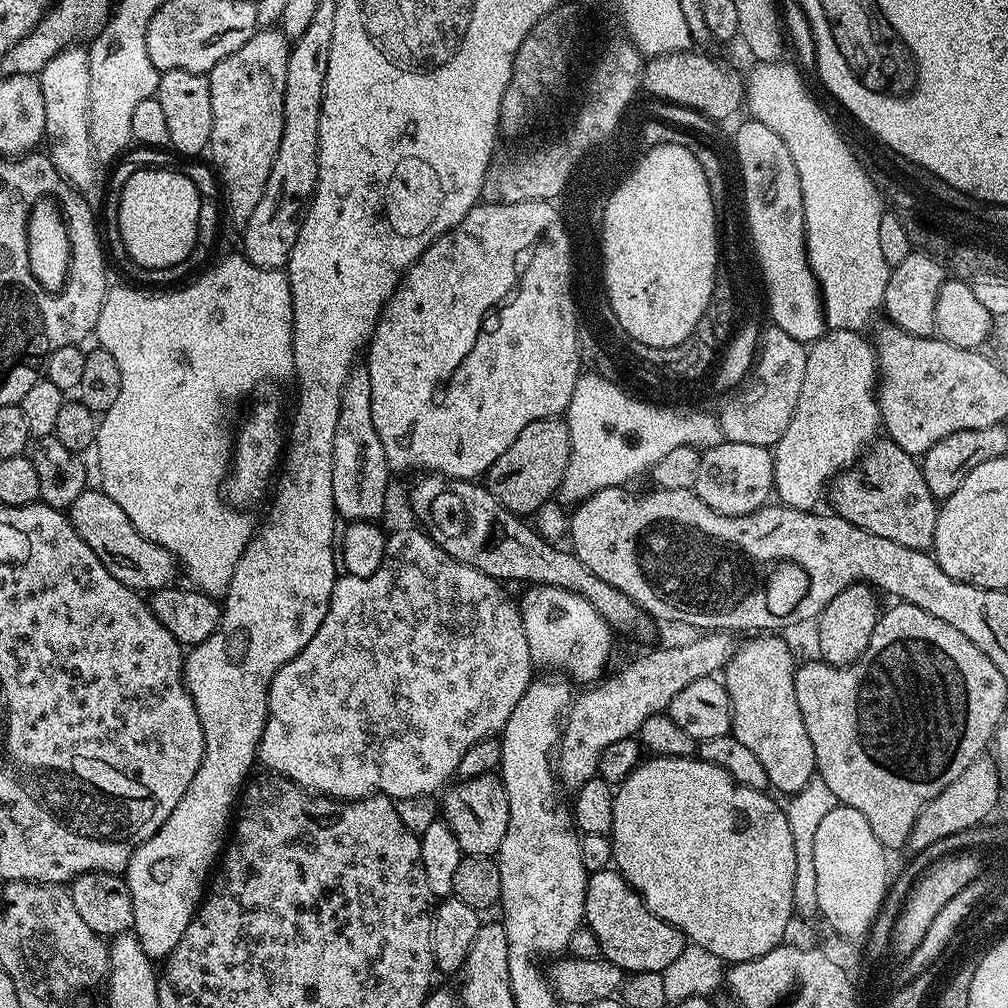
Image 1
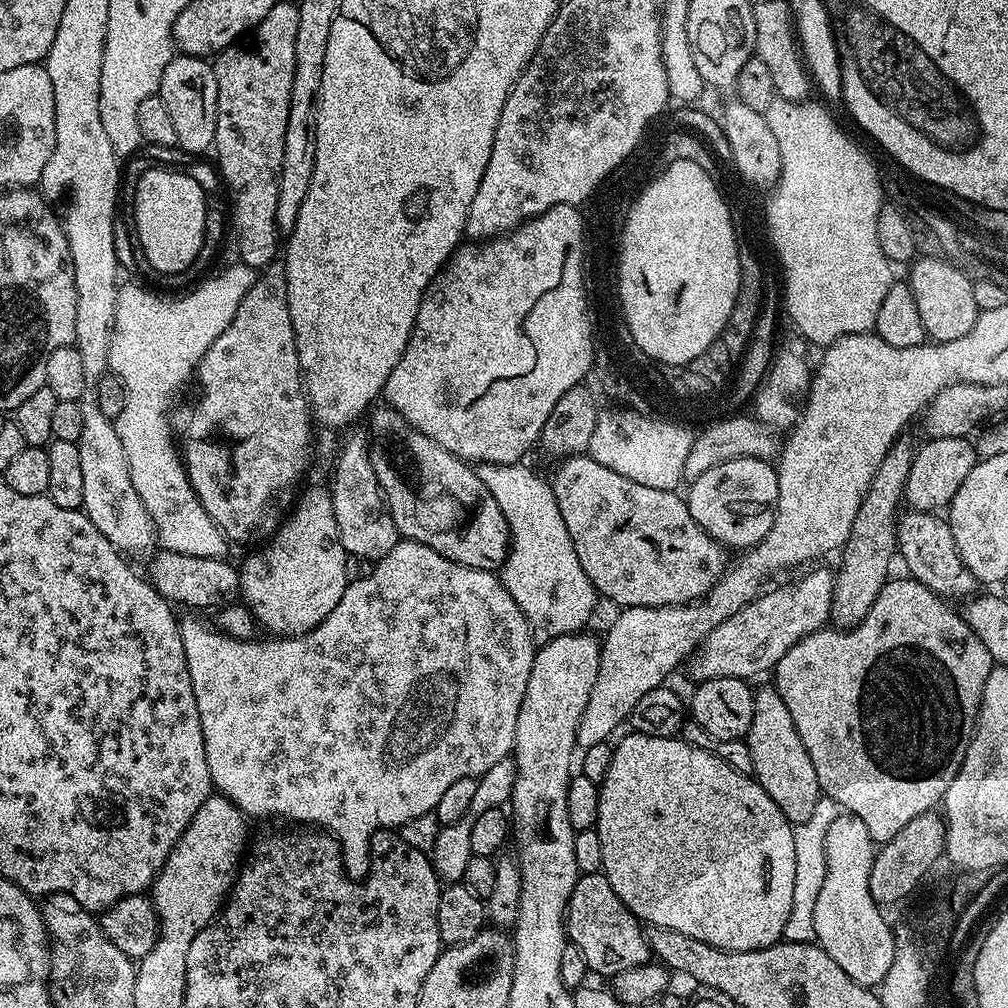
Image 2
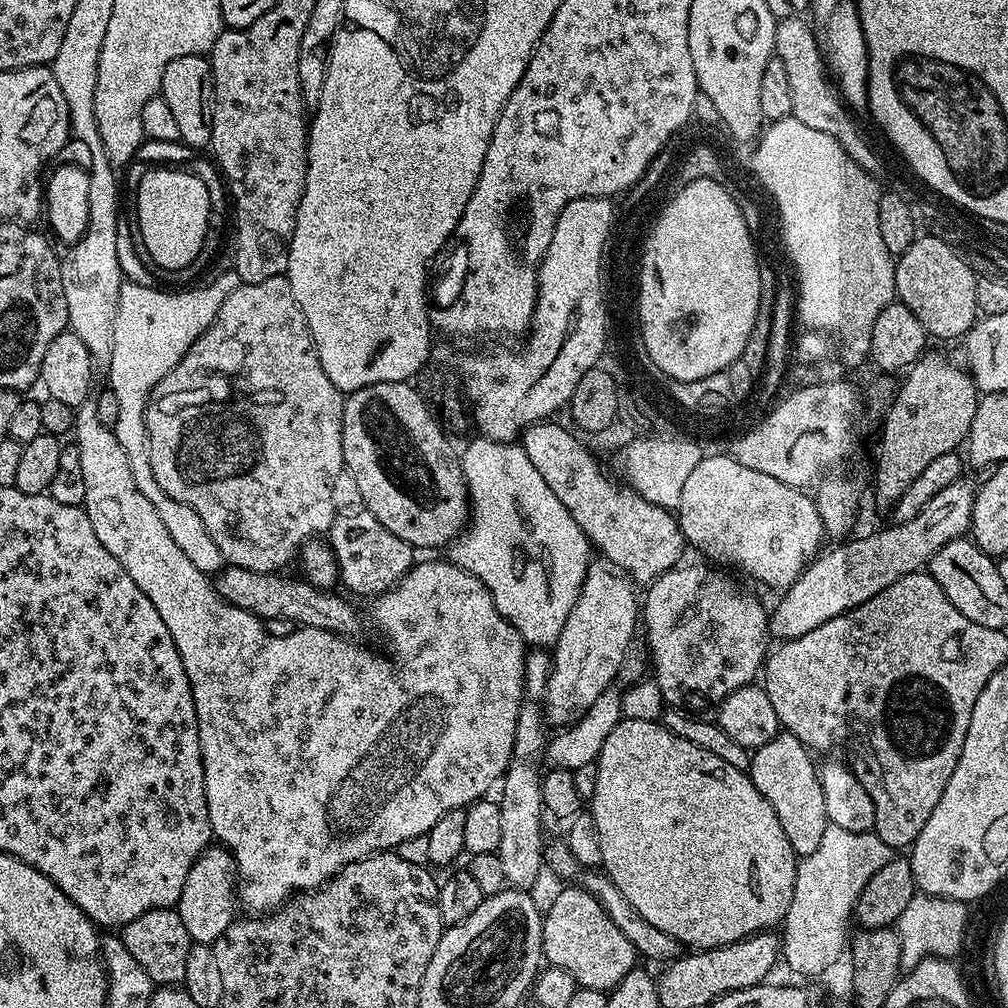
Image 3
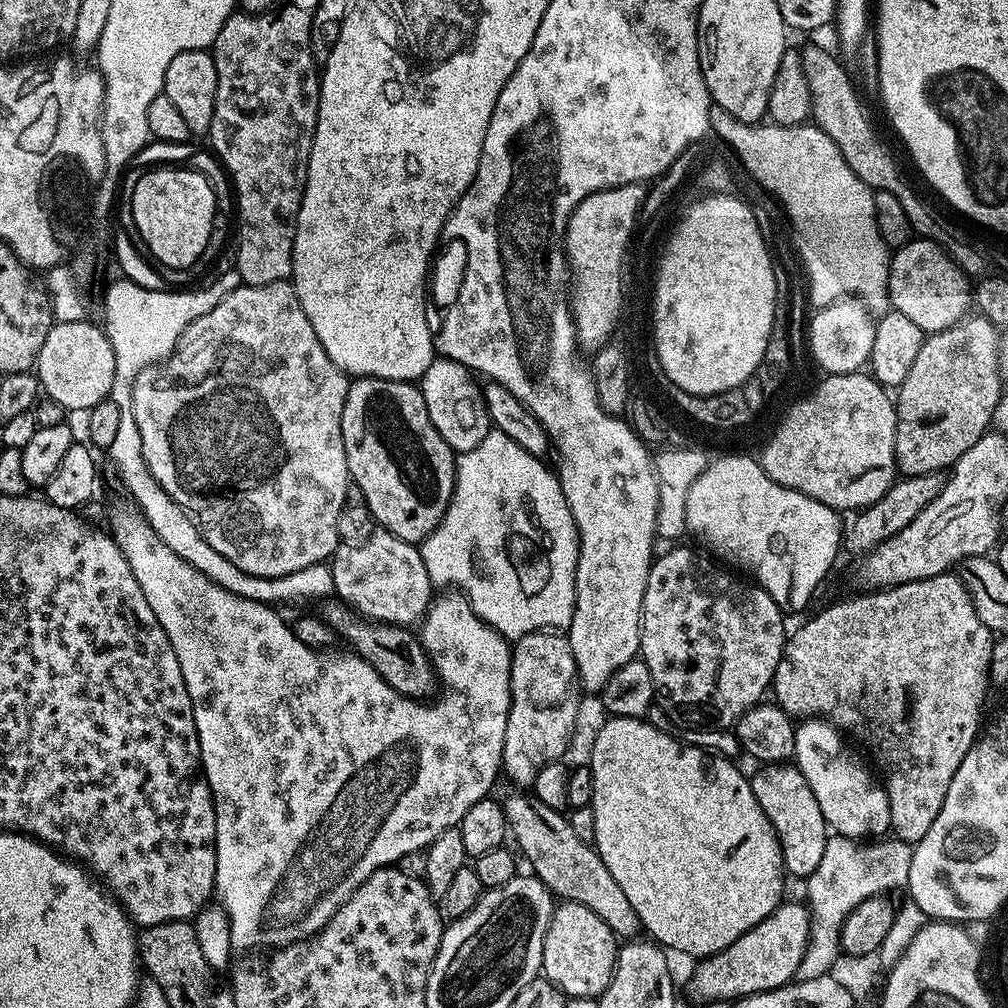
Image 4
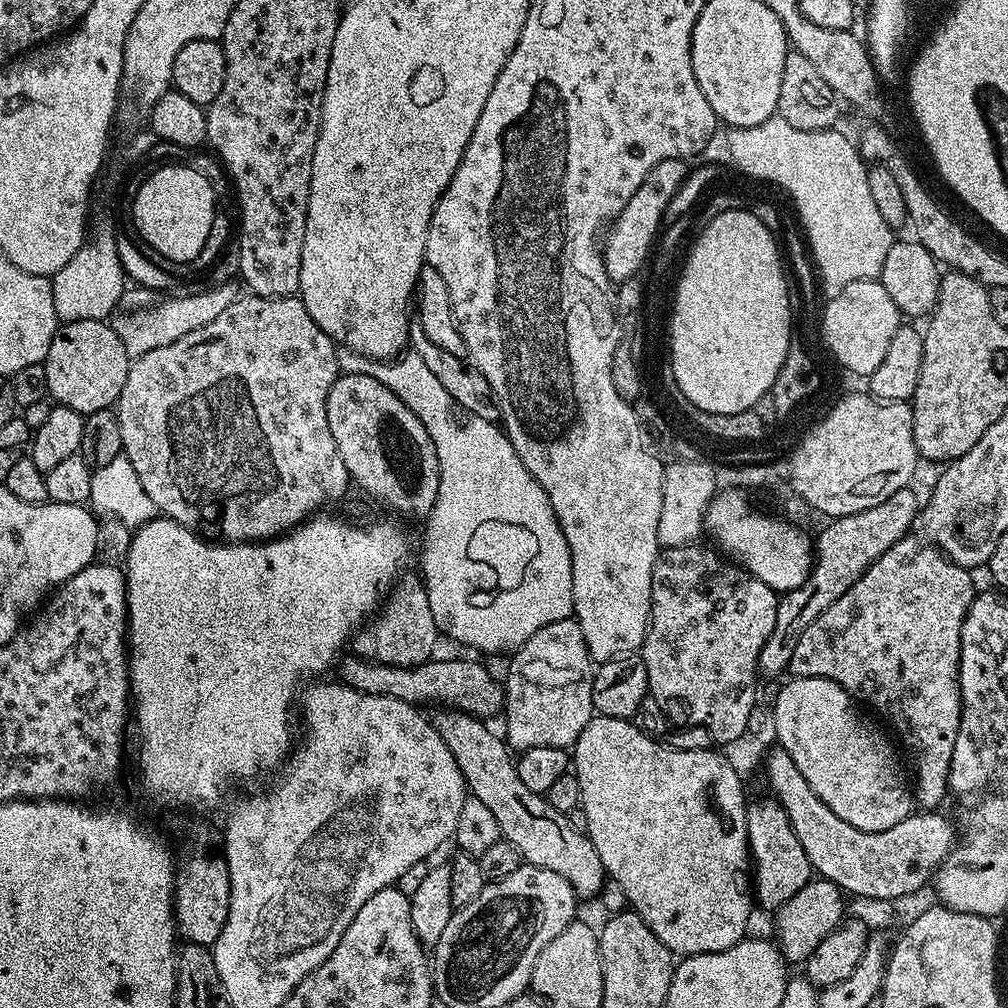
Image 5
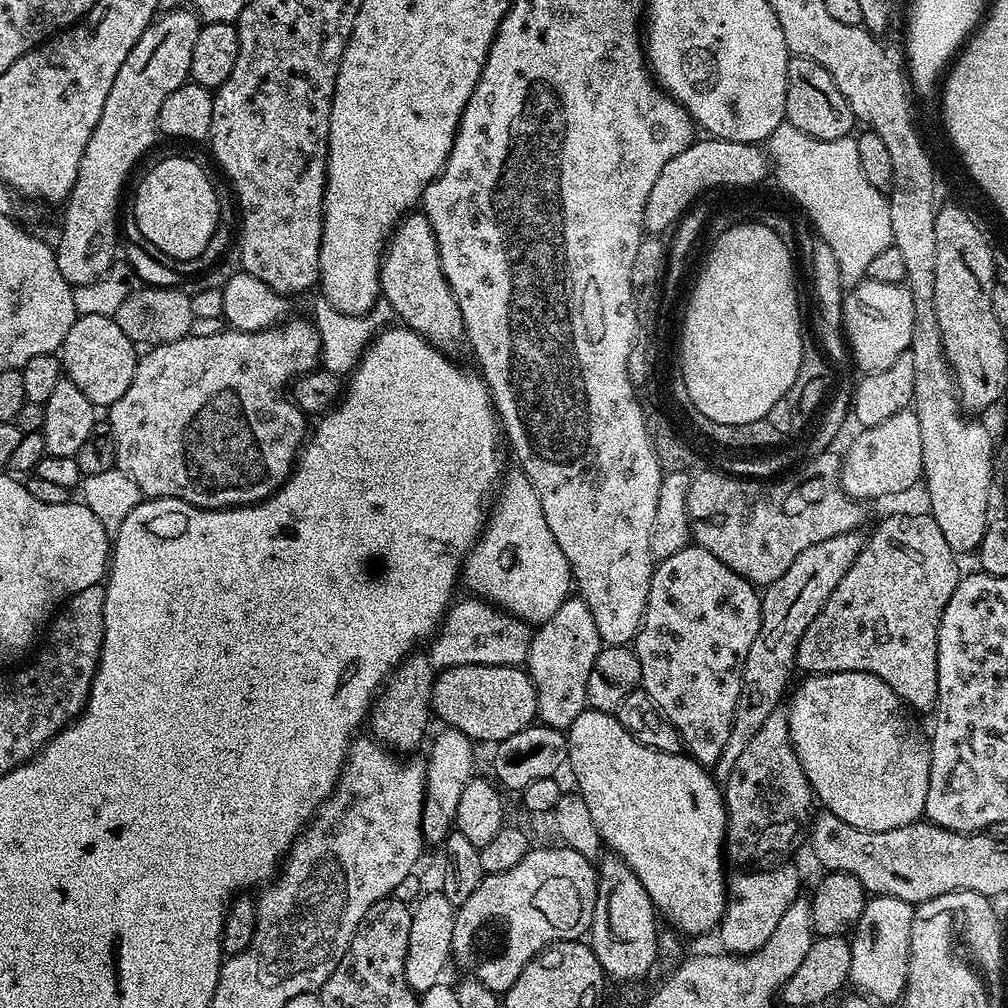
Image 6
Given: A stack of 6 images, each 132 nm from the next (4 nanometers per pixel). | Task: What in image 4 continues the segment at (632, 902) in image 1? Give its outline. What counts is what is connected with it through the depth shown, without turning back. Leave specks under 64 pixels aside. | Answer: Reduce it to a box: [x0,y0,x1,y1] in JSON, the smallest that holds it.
[542,900,618,998]

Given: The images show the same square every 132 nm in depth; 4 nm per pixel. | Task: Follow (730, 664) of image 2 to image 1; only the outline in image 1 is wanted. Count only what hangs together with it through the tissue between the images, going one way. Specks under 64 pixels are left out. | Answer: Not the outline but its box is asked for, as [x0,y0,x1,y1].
[554,630,734,790]

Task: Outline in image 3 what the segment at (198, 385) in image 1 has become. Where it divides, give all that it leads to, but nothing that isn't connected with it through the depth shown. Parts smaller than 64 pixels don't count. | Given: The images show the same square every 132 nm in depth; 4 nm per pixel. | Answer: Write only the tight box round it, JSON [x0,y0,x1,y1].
[106,270,240,574]

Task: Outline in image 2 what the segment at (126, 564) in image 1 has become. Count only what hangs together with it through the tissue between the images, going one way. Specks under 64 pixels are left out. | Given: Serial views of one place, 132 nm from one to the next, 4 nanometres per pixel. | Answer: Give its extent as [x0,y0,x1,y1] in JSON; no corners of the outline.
[146,550,240,610]

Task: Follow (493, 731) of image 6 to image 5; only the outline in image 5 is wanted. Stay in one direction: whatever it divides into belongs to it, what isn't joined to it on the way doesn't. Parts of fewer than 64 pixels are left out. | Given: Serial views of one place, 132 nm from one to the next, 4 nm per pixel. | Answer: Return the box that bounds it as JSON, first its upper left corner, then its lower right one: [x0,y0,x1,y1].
[338,654,503,720]

